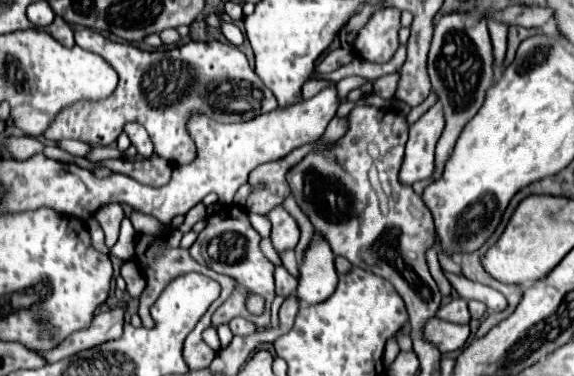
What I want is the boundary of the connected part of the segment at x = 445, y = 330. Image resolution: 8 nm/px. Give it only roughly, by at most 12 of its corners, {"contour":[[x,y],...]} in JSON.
{"contour":[[432,317],[424,335],[442,353],[464,347],[468,325]]}

